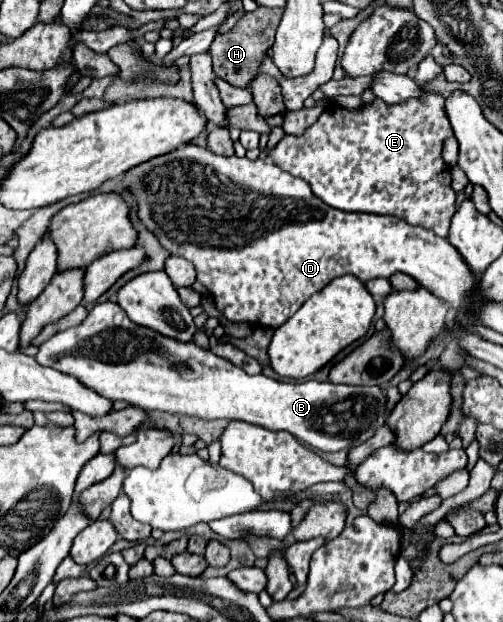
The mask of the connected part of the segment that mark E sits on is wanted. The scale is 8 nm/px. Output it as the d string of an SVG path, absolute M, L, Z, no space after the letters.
M421 90L421 96L419 98L409 98L401 104L387 104L383 102L381 98L375 98L371 104L363 104L355 110L349 110L349 108L343 108L343 106L337 106L337 104L331 104L325 108L325 112L319 116L319 120L309 126L301 136L293 136L293 134L285 134L279 144L275 148L271 148L267 152L267 158L277 164L281 170L297 176L297 178L303 178L305 182L309 182L313 194L317 198L321 198L325 204L337 208L337 210L345 210L345 212L369 212L369 214L389 214L389 216L397 216L397 218L403 218L405 222L409 224L415 224L415 226L421 226L421 228L427 228L427 230L433 230L437 236L443 236L447 238L449 236L449 228L451 228L451 216L455 212L455 206L457 206L457 198L455 198L455 192L451 188L451 168L445 164L441 152L443 152L443 144L447 138L453 136L453 128L449 124L449 118L445 114L445 98L439 94L439 92L431 92L431 90Z

